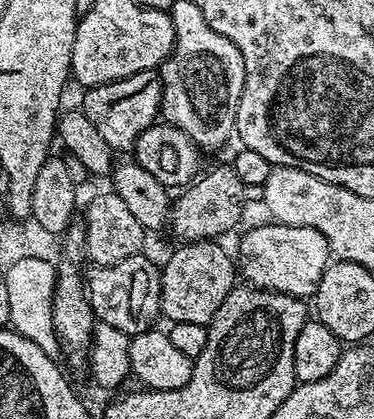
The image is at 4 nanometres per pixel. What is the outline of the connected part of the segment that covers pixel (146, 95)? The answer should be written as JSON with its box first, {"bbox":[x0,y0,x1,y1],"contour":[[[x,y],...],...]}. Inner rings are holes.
{"bbox":[81,71,163,150],"contour":[[[158,71],[138,72],[129,78],[114,80],[108,84],[99,84],[95,88],[86,89],[82,93],[83,104],[81,110],[89,122],[93,122],[105,142],[113,150],[119,148],[134,149],[137,138],[149,126],[160,119],[163,106],[163,84],[159,80]]]}

